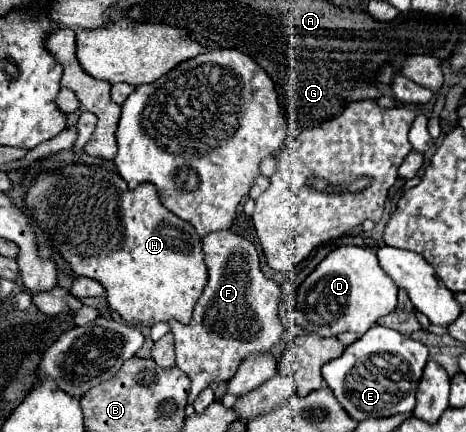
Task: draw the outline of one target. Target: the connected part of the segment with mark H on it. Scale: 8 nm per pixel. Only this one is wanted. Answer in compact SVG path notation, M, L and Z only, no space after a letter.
M66 164L62 170L40 174L36 182L32 182L26 196L26 210L50 236L50 246L62 254L76 276L98 280L106 288L108 306L118 312L122 320L144 326L172 318L182 324L190 322L194 304L208 282L202 240L192 226L160 202L158 190L152 184L140 184L132 192L114 172L98 166Z

